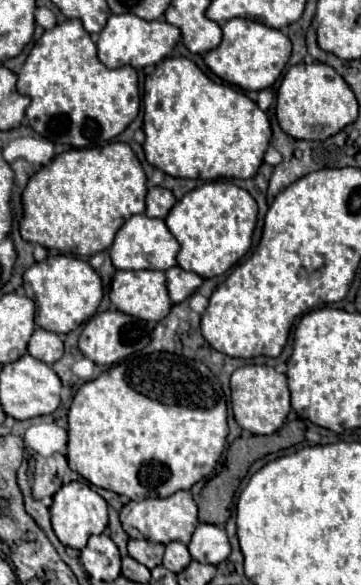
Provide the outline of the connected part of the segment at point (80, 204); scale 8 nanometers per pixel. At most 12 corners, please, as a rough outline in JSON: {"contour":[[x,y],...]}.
{"contour":[[129,144],[67,150],[29,178],[23,240],[89,258],[145,212]]}

